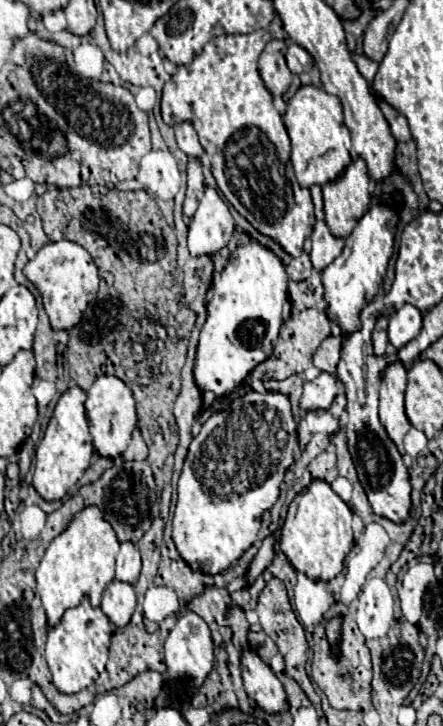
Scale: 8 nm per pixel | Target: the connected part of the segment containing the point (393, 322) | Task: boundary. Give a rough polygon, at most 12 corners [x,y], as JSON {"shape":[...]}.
{"shape":[[404,304],[390,316],[388,340],[402,348],[420,334],[424,314]]}

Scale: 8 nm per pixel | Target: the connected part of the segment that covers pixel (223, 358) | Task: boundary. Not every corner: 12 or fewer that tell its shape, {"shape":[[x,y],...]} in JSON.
{"shape":[[270,248],[214,276],[194,378],[230,394],[272,354],[288,274]]}

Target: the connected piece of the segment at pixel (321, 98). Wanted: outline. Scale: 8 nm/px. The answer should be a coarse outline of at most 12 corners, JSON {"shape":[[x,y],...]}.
{"shape":[[314,84],[284,124],[298,184],[326,184],[352,162],[342,104]]}

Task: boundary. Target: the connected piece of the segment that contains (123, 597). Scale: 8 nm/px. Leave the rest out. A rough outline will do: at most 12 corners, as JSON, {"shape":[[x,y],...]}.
{"shape":[[112,580],[100,608],[116,626],[126,626],[136,608],[130,584]]}

